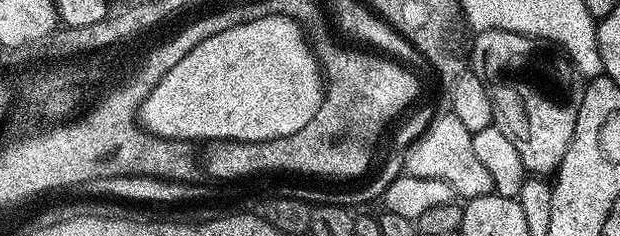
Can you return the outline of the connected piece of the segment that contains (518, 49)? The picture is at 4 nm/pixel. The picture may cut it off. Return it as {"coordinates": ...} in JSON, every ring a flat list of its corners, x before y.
{"coordinates":[[481,29,471,42,470,57,492,100,492,120,509,137,510,143,518,147,525,170,532,175,555,174,570,147,586,84,585,78,568,60,567,52,541,37,501,29]]}

